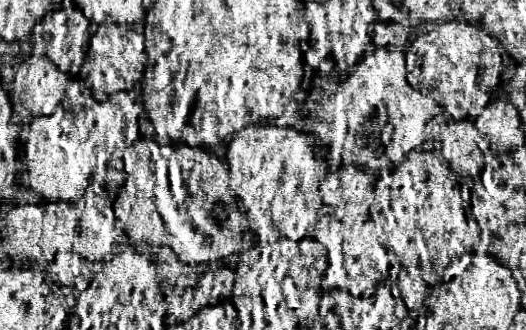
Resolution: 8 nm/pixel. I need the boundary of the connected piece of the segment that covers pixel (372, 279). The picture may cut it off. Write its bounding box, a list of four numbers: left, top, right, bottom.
[314,204,396,298]

